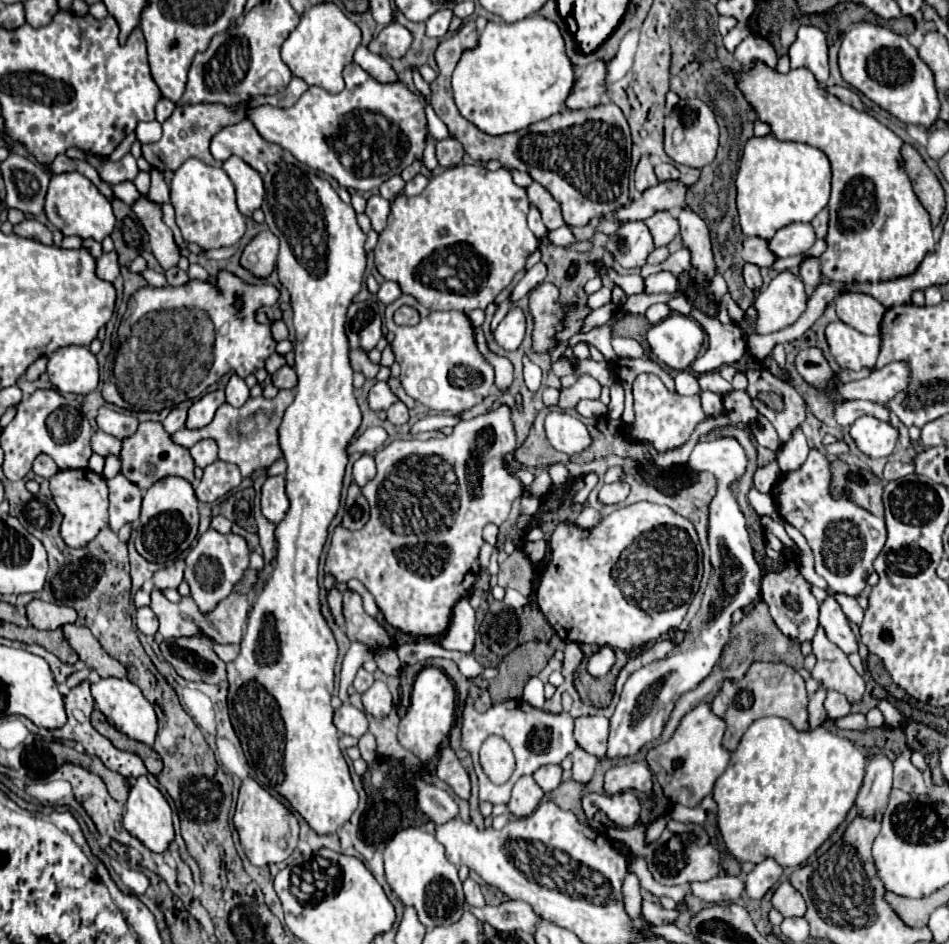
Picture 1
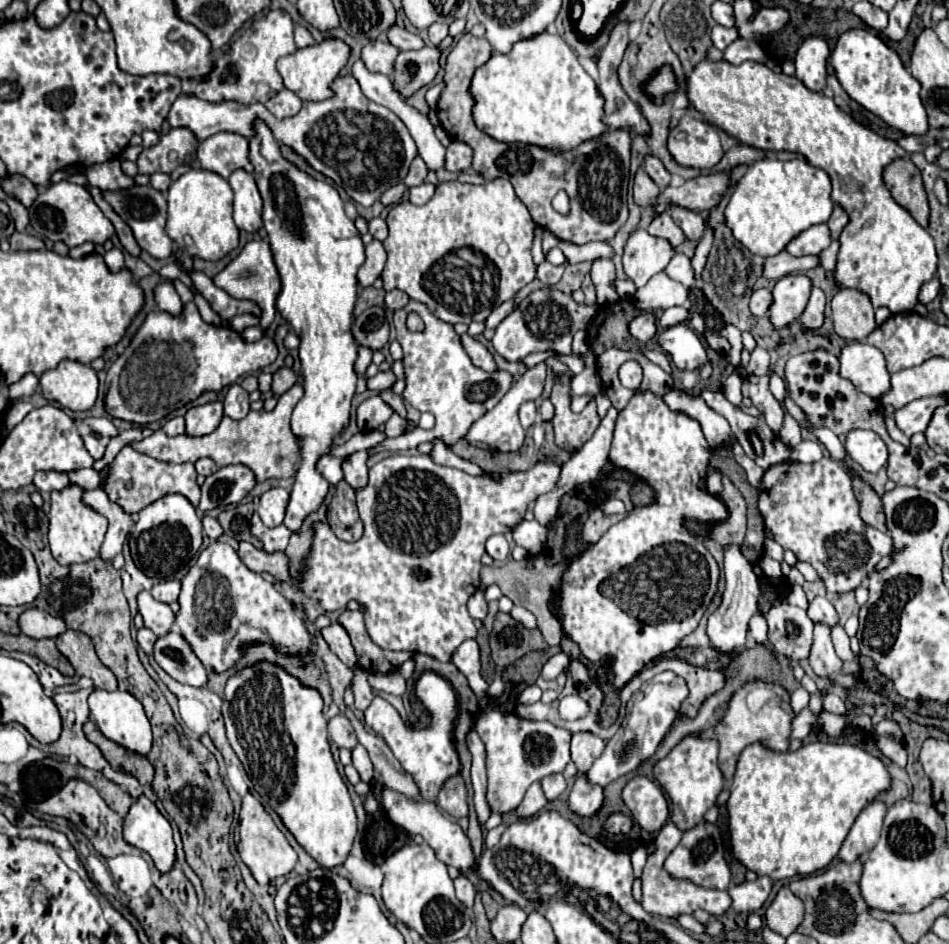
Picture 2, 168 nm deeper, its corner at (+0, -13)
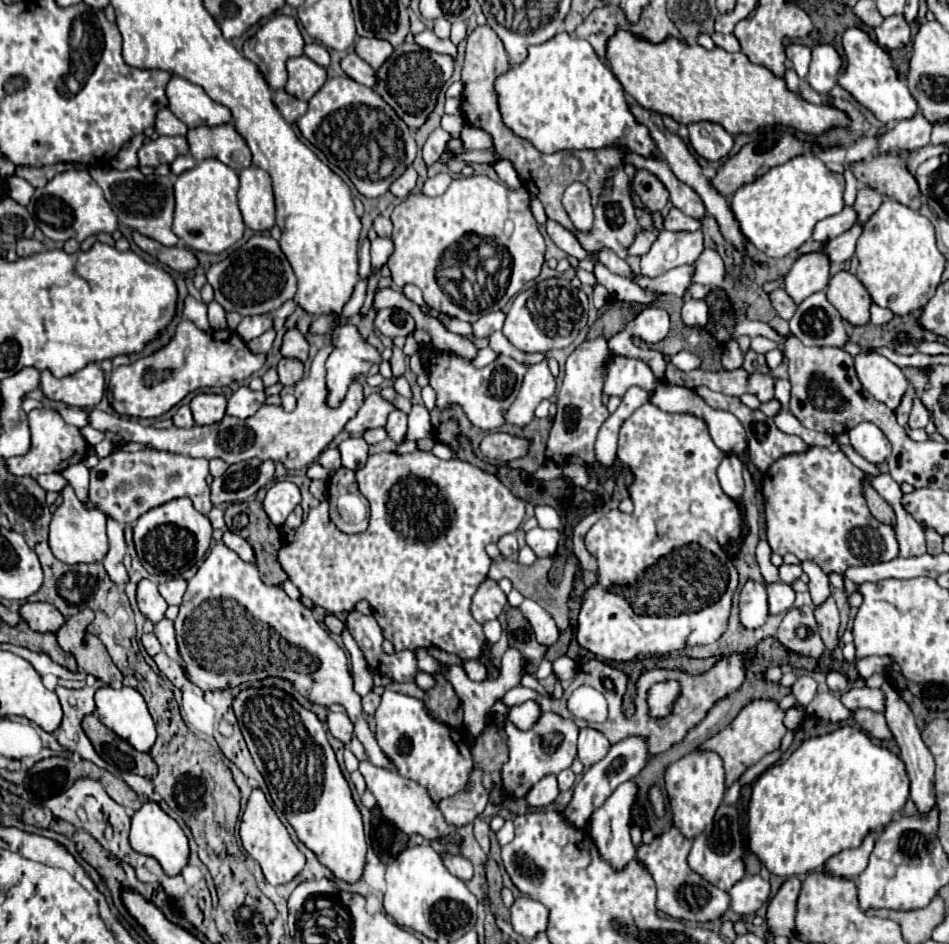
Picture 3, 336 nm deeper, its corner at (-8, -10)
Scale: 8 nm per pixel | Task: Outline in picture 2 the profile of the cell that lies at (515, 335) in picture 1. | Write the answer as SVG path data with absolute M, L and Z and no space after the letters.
M538 289L532 291L528 297L524 297L514 311L496 327L492 345L494 349L508 361L520 361L522 357L534 353L534 351L558 351L570 355L572 337L578 329L586 329L590 319L596 315L596 305L580 305L570 295L558 291L558 289Z

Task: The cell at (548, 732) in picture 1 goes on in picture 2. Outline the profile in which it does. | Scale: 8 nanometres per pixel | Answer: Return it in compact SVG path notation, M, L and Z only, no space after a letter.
M486 711L476 719L476 731L486 745L488 769L488 805L494 813L516 809L526 789L548 775L562 773L570 763L570 733L550 721L528 721L516 713Z

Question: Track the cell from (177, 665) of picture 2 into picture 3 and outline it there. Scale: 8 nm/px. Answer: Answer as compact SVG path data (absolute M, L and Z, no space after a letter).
M164 618L162 622L158 622L154 626L154 634L158 636L158 640L160 640L164 652L168 654L168 658L180 660L180 656L178 656L178 642L176 642L176 636L174 636L174 622Z

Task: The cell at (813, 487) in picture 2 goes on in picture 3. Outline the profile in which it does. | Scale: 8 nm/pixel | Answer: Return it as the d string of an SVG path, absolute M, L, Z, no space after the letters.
M810 448L808 452L802 452L802 454L790 454L790 456L782 456L778 458L770 470L766 472L764 480L762 480L762 494L764 494L764 512L766 512L766 522L768 522L768 544L772 548L772 552L784 556L786 552L794 554L796 558L800 560L812 560L816 562L826 574L830 572L838 572L838 574L844 574L846 568L850 566L864 566L864 564L876 564L876 562L888 562L892 558L898 556L898 542L894 538L894 528L892 526L886 526L882 522L878 522L868 506L866 506L866 500L862 496L862 480L864 480L864 472L860 468L856 468L840 450L838 452L828 452L828 448Z

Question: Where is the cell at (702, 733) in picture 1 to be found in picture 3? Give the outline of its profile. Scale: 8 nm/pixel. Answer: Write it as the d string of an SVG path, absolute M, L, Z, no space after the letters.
M694 750L690 754L682 756L680 760L672 762L666 768L664 780L666 780L666 790L668 790L672 814L674 814L674 826L680 828L680 832L686 838L692 840L708 825L713 824L714 814L716 814L718 806L722 804L722 798L726 792L722 758L716 752Z

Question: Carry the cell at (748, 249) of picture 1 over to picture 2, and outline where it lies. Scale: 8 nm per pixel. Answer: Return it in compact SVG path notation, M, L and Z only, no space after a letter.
M780 251L778 255L766 259L764 265L764 277L768 279L782 279L788 273L804 273L812 267L818 267L820 259L818 255L804 255L804 257L794 257L788 251Z

